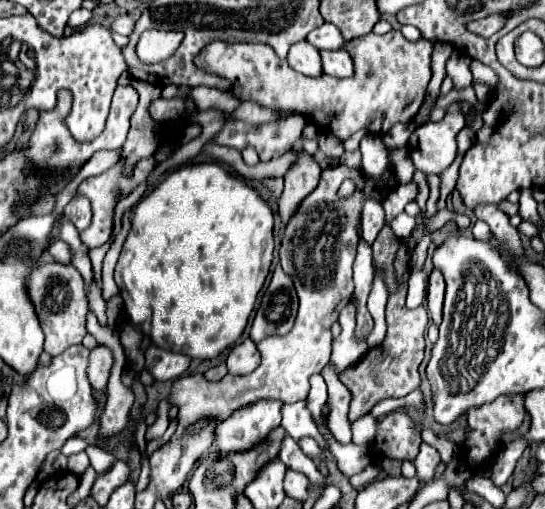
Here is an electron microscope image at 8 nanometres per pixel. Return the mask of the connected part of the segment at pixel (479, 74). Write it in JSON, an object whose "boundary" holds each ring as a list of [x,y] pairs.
{"boundary":[[[472,60],[470,70],[473,75],[473,83],[482,83],[484,81],[491,81],[492,87],[498,83],[496,73],[489,67],[482,64],[478,60]]]}

